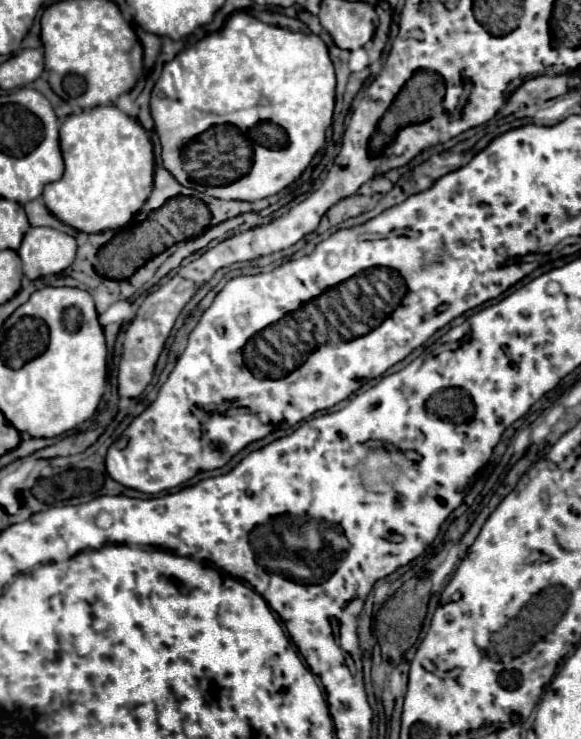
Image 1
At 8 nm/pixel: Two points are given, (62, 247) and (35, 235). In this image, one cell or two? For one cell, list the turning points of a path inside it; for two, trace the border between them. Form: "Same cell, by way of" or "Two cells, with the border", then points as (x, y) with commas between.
Same cell, by way of (63, 245), (54, 235)

